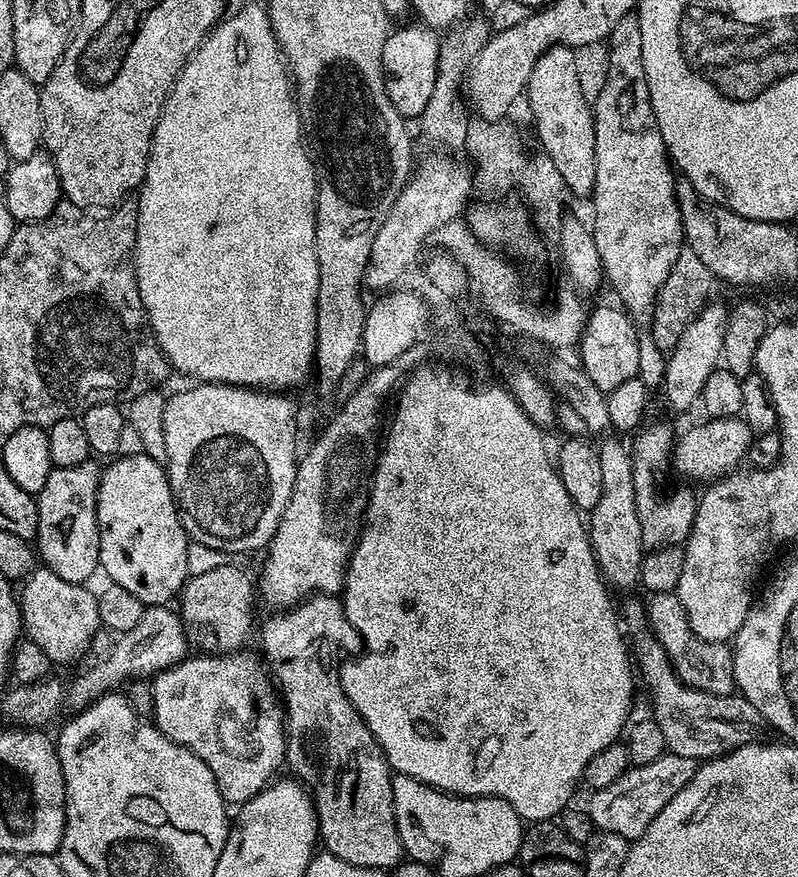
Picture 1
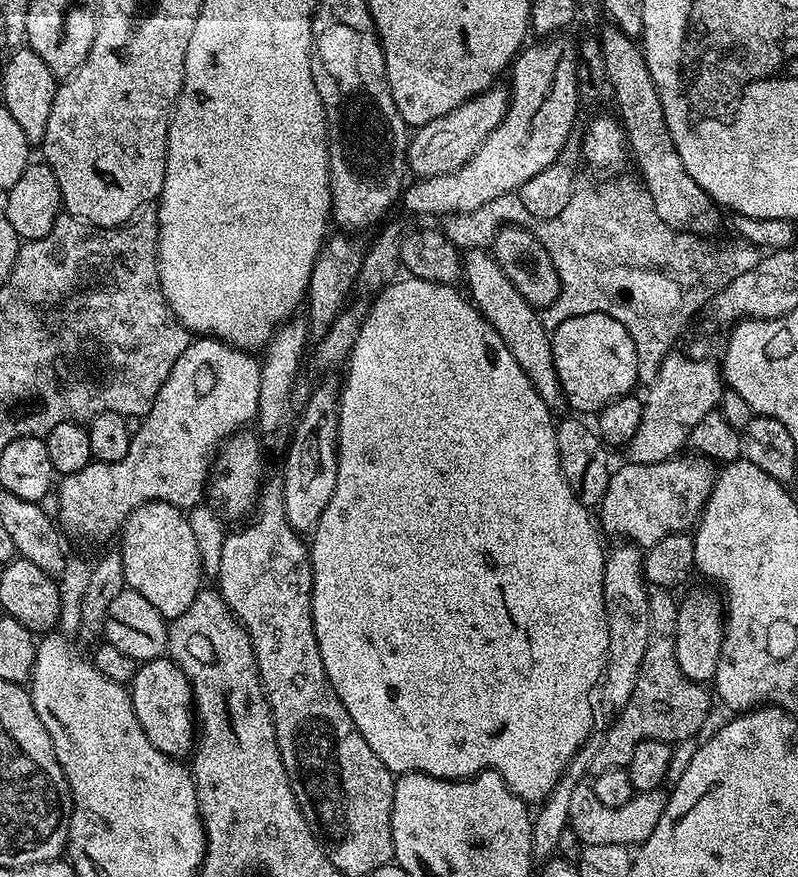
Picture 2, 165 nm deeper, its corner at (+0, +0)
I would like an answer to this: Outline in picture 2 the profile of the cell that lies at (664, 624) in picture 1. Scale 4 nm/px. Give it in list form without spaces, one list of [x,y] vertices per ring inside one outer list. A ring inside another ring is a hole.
[[[649,587],[649,645],[638,670],[630,700],[619,716],[604,732],[602,748],[595,755],[593,773],[605,772],[611,768],[627,768],[630,754],[643,740],[666,740],[679,742],[693,739],[696,731],[708,720],[713,697],[703,683],[686,678],[678,666],[676,657],[676,610],[678,600],[669,589]]]

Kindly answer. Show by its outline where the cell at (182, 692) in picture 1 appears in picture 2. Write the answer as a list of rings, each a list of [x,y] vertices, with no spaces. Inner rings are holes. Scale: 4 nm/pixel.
[[[171,658],[143,661],[130,685],[132,709],[150,742],[162,754],[184,758],[194,748],[194,701],[186,674]]]

